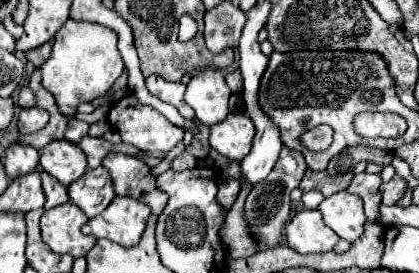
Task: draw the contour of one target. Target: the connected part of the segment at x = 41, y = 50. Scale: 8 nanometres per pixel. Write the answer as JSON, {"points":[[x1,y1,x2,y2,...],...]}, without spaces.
{"points":[[48,41,48,43,32,49,32,51,26,51,24,55,26,55,28,61,32,61,36,67,40,67,40,65,44,65,44,61,50,57,50,49,52,49,52,41]]}

